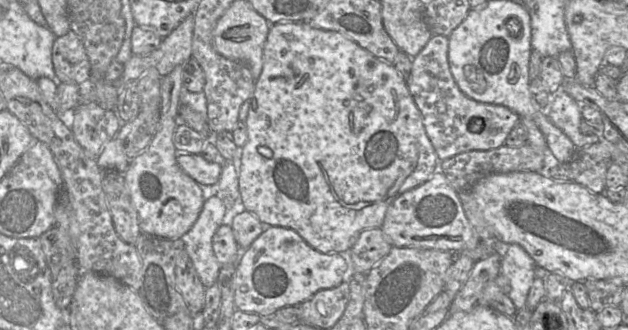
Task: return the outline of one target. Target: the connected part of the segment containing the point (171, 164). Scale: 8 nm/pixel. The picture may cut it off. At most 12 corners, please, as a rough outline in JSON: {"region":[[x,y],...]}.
{"region":[[183,65],[123,173],[143,234],[183,238],[207,190],[177,162]]}

